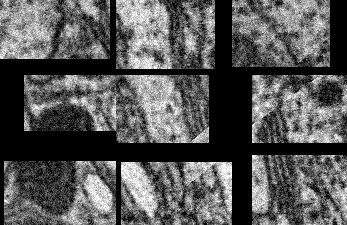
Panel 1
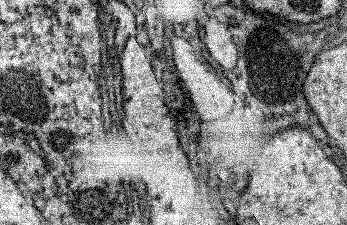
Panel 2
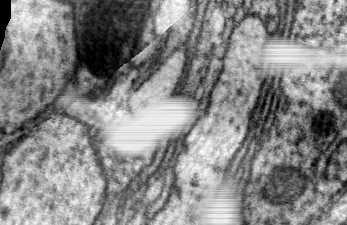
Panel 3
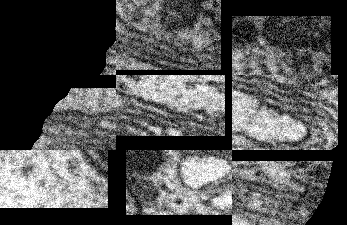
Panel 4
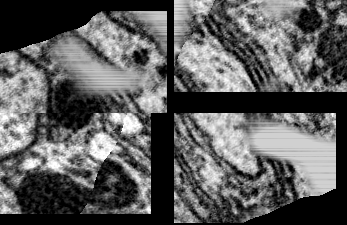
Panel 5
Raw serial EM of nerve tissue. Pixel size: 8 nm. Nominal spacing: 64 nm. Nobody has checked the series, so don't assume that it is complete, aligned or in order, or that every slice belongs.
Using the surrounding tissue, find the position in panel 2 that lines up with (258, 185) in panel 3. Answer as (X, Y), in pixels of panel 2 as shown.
(114, 207)

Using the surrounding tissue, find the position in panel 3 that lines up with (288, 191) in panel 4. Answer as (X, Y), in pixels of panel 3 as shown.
(207, 5)

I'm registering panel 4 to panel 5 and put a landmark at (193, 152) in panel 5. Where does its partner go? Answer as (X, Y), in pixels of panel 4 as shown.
(247, 168)

